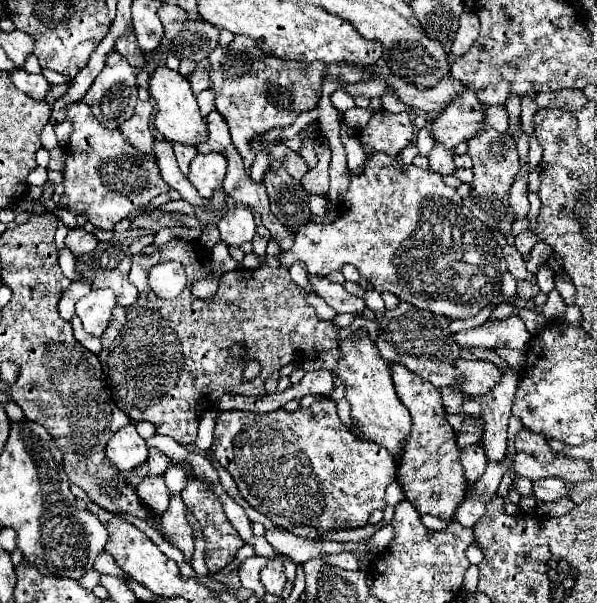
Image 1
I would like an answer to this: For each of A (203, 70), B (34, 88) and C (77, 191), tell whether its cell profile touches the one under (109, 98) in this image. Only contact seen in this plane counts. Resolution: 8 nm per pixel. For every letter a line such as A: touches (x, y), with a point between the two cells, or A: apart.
A: apart
B: apart
C: touches (96, 117)

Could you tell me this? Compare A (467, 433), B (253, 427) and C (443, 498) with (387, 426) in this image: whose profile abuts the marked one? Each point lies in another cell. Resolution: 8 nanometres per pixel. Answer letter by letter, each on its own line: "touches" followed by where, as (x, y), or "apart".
A: apart
B: touches (376, 444)
C: touches (404, 406)

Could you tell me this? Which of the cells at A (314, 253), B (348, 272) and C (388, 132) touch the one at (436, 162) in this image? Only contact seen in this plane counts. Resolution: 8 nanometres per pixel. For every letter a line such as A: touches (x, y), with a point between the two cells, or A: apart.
A: touches (435, 171)
B: apart
C: apart

